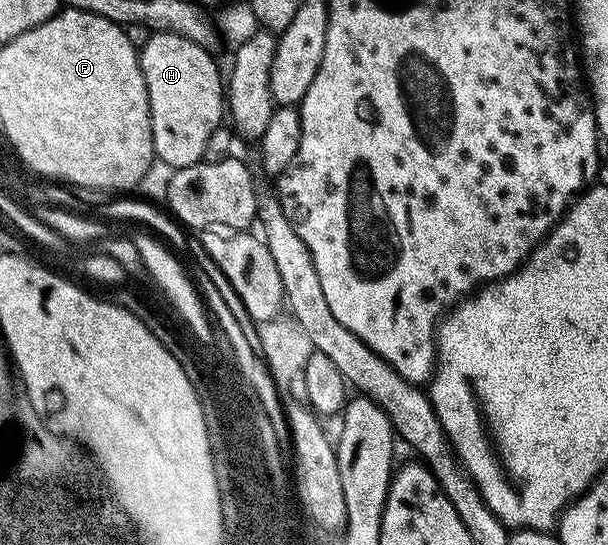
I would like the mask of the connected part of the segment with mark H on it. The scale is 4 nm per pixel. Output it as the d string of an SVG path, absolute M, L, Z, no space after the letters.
M155 33L150 36L149 42L140 46L139 56L141 58L141 70L145 76L147 83L147 95L149 96L149 110L151 111L151 127L153 128L153 152L156 160L161 161L165 165L169 165L170 170L182 169L188 165L196 165L198 161L202 160L205 156L205 148L207 147L207 139L211 139L211 135L217 129L222 128L224 118L227 113L227 89L223 84L223 73L217 70L217 65L214 54L208 53L203 47L199 47L195 43L191 43L191 39L183 39L178 33Z

